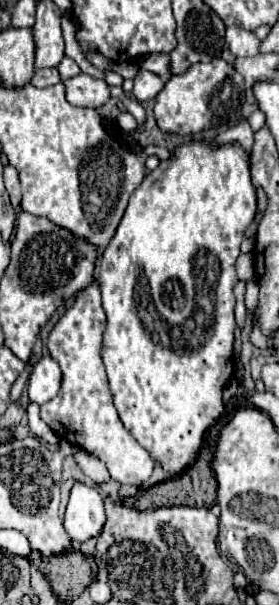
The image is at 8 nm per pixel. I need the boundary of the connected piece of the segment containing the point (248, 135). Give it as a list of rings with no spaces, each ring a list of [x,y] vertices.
[[[241,121],[233,129],[217,135],[213,139],[213,145],[217,145],[217,147],[219,145],[227,145],[227,143],[237,143],[237,145],[243,147],[245,153],[251,153],[251,147],[253,147],[253,131],[251,131],[249,123],[247,121]]]

